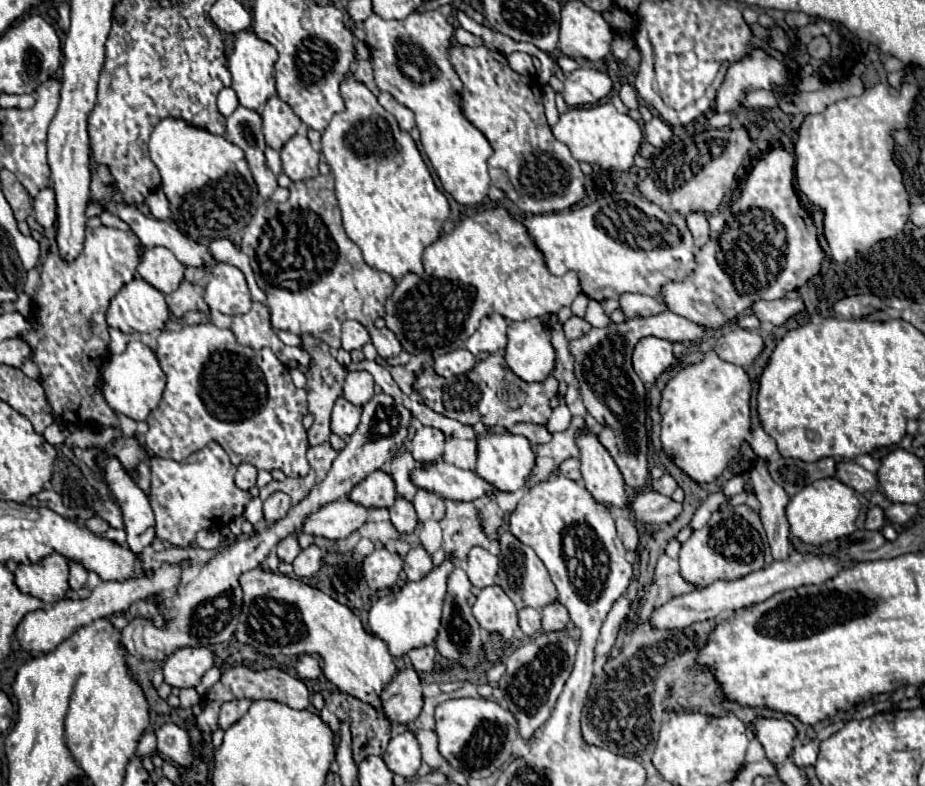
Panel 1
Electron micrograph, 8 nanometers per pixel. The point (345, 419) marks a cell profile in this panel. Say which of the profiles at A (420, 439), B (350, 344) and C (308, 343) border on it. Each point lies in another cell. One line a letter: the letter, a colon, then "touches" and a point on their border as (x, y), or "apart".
A: apart
B: apart
C: touches (330, 413)

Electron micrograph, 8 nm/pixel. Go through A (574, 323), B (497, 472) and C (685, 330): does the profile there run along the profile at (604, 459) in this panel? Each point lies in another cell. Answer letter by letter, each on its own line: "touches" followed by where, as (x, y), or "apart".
A: apart
B: apart
C: touches (612, 459)

